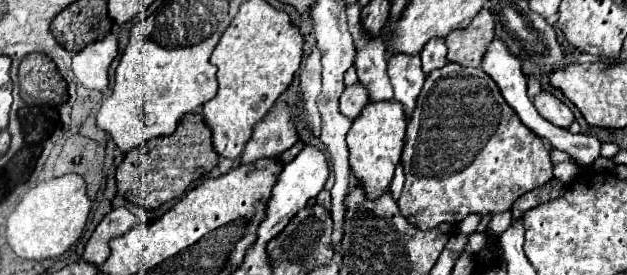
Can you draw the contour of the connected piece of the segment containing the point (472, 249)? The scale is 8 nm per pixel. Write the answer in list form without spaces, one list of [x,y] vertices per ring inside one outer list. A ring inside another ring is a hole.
[[[474,232],[468,236],[465,252],[477,254],[485,245],[485,235],[483,233]]]

